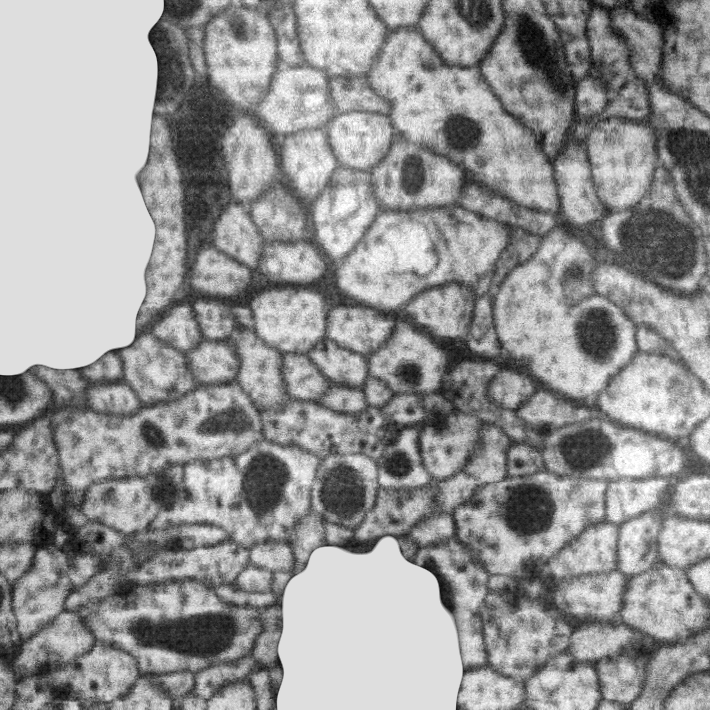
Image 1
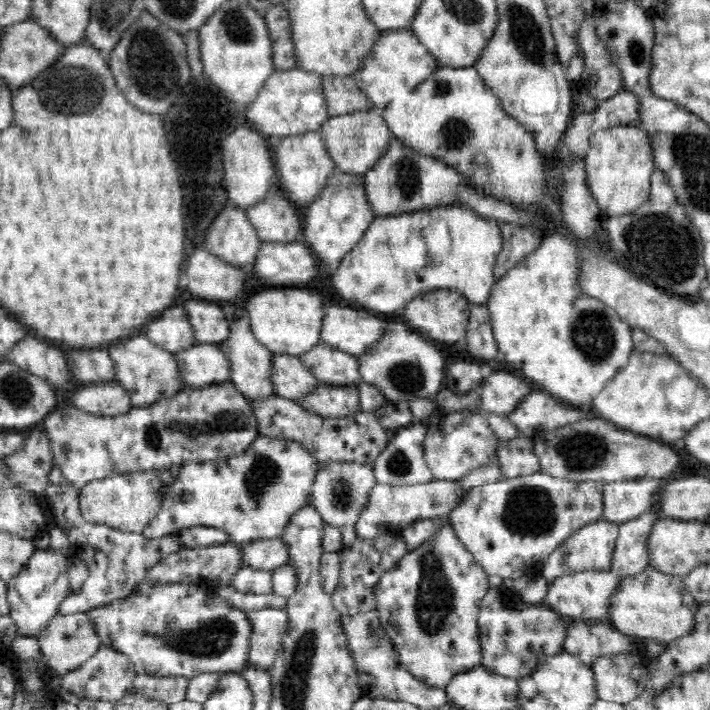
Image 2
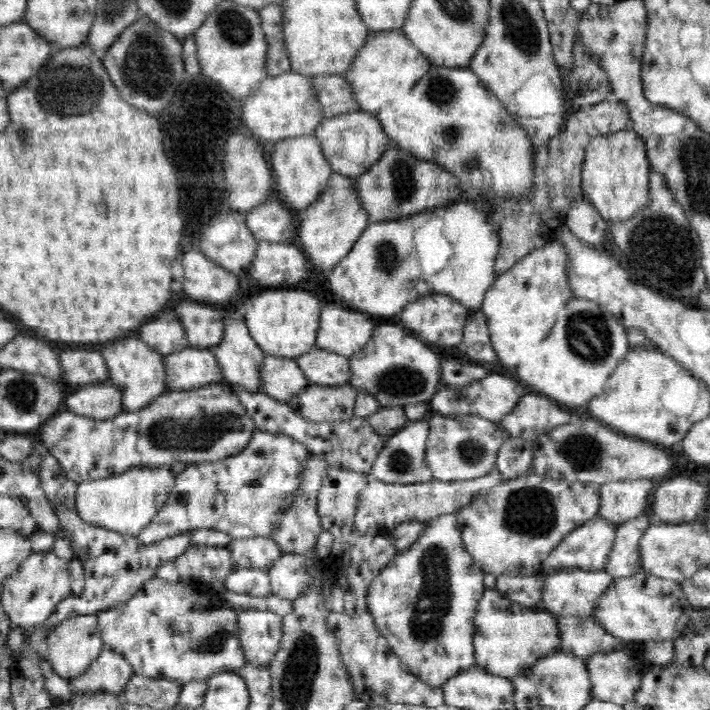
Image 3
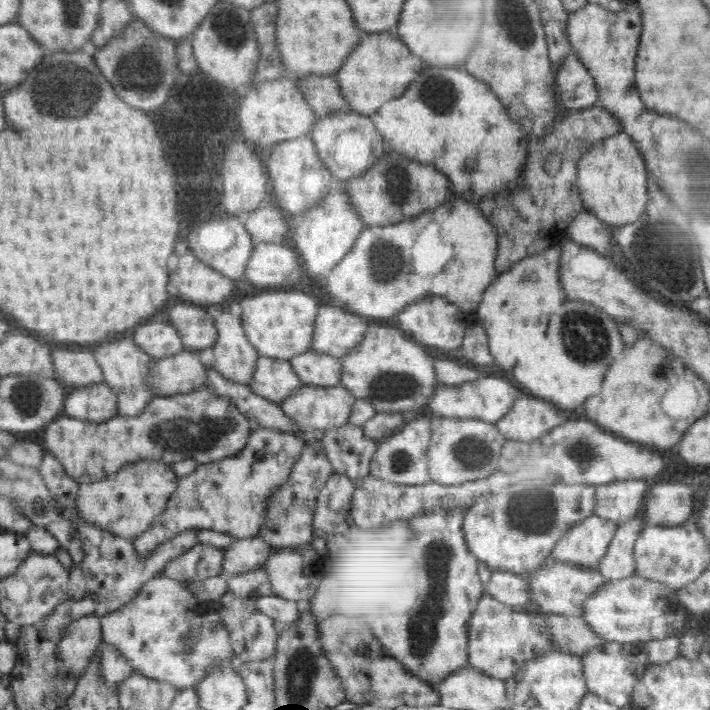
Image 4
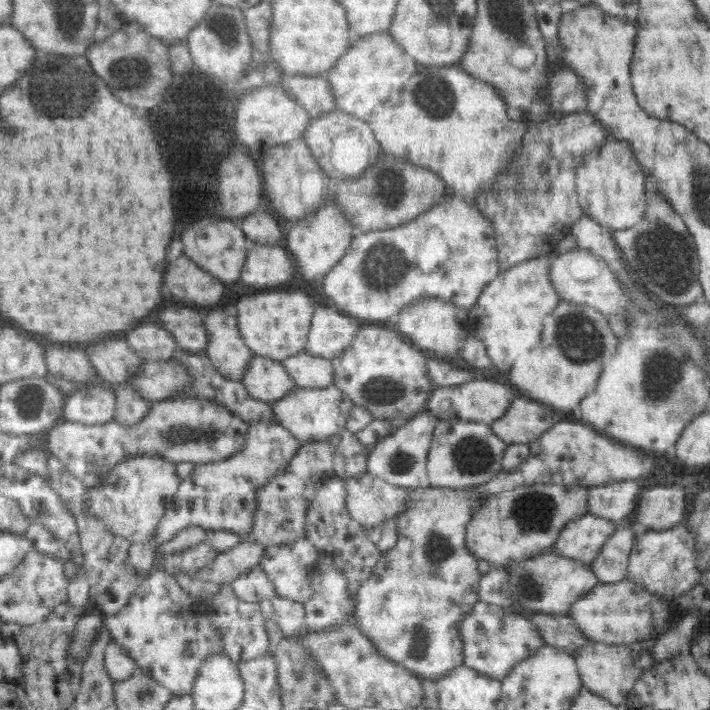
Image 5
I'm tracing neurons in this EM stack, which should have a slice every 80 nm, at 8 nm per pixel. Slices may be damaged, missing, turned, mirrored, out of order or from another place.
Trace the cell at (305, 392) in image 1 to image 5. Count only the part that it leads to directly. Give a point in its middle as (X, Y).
(265, 379)

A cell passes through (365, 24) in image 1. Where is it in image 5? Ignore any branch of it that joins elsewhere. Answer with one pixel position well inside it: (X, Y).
(310, 32)

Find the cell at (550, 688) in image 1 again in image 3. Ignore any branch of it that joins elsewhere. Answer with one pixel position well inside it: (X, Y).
(556, 690)

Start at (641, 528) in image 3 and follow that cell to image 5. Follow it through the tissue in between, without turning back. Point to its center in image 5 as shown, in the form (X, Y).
(612, 564)

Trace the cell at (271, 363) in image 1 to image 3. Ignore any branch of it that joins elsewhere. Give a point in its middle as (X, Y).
(239, 359)

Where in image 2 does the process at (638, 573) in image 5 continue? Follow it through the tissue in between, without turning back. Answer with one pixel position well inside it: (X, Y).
(676, 547)

